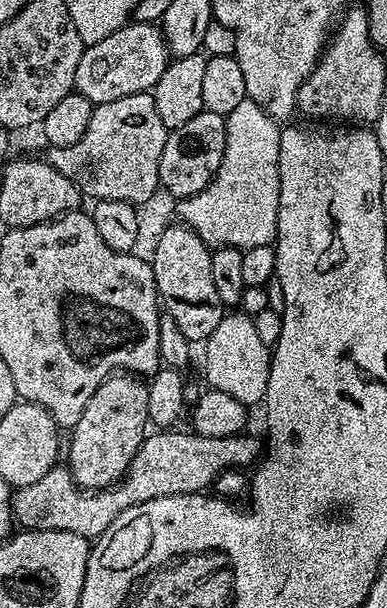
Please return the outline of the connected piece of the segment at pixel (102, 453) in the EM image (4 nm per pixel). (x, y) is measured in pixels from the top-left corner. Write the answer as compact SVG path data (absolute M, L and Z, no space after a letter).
M130 373L111 375L92 393L70 439L68 470L79 487L101 491L122 481L148 434L148 395L147 384Z

